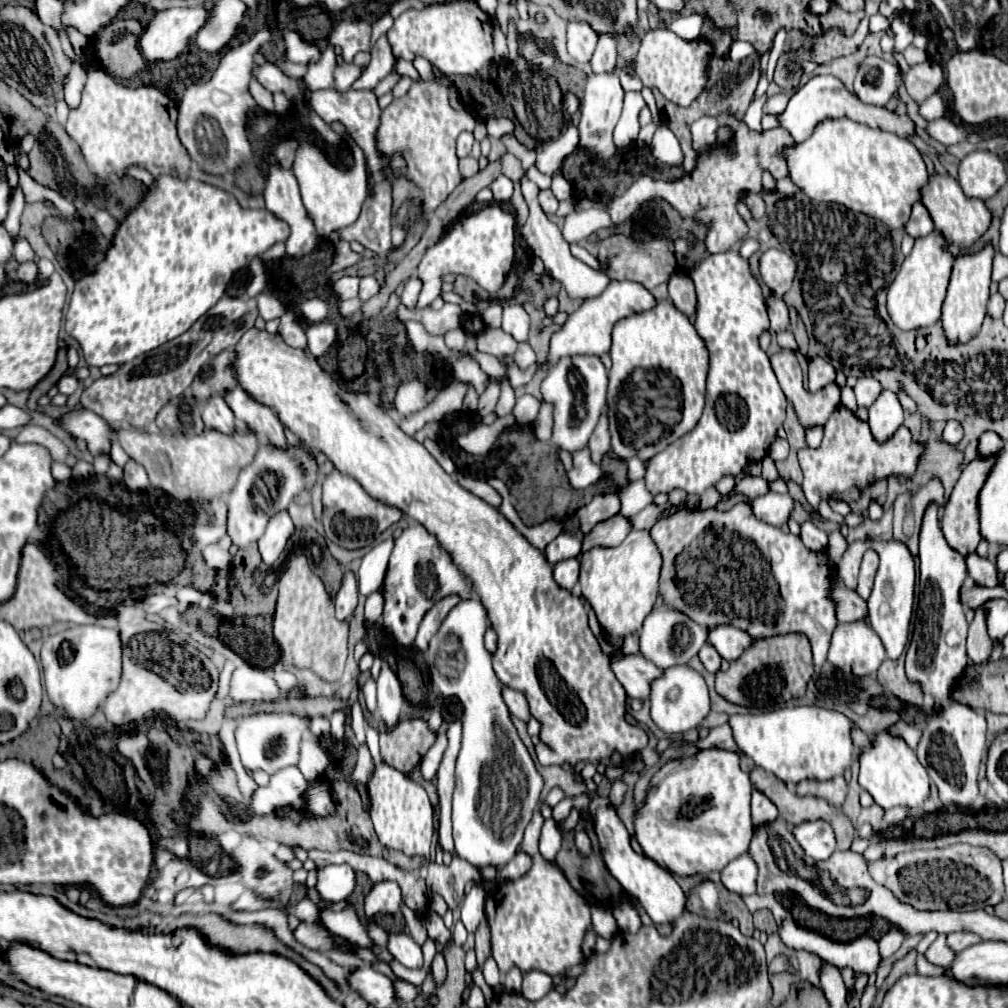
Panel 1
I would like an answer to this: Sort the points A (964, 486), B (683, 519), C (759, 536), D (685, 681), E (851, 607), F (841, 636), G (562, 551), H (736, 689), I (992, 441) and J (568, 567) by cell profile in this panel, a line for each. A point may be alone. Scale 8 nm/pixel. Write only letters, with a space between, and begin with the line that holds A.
A
B C
D
E
F
G
H
I
J

